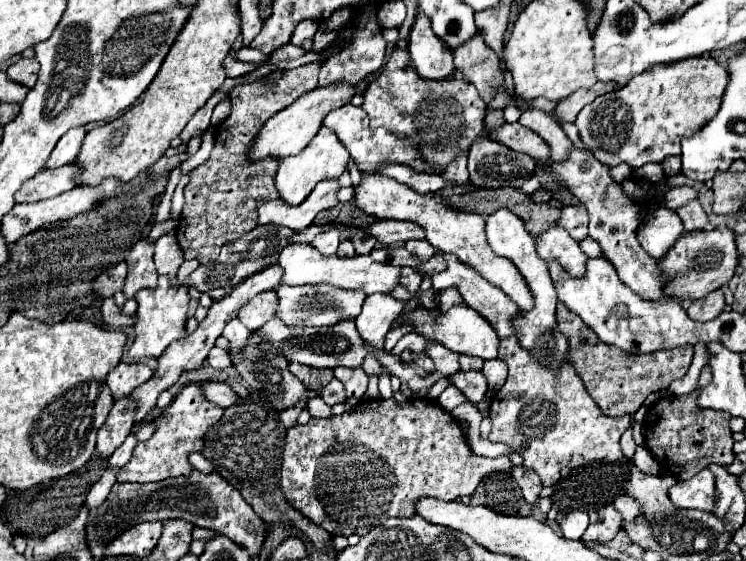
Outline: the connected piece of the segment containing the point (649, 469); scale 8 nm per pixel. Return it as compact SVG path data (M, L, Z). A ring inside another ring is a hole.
M638 445L636 455L634 455L634 463L638 465L638 469L640 469L642 473L660 475L660 465L658 465L658 461L654 459L654 455L652 455L644 445Z

